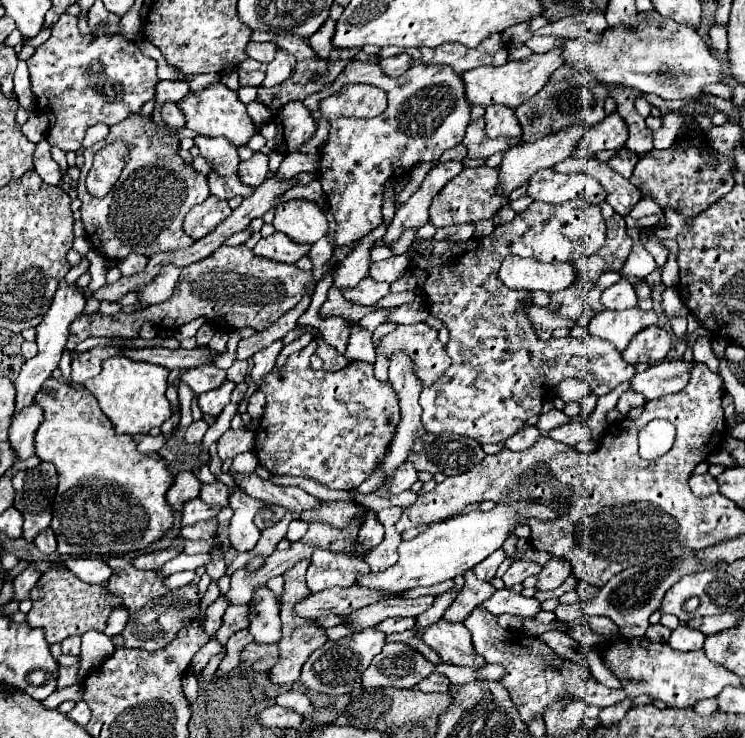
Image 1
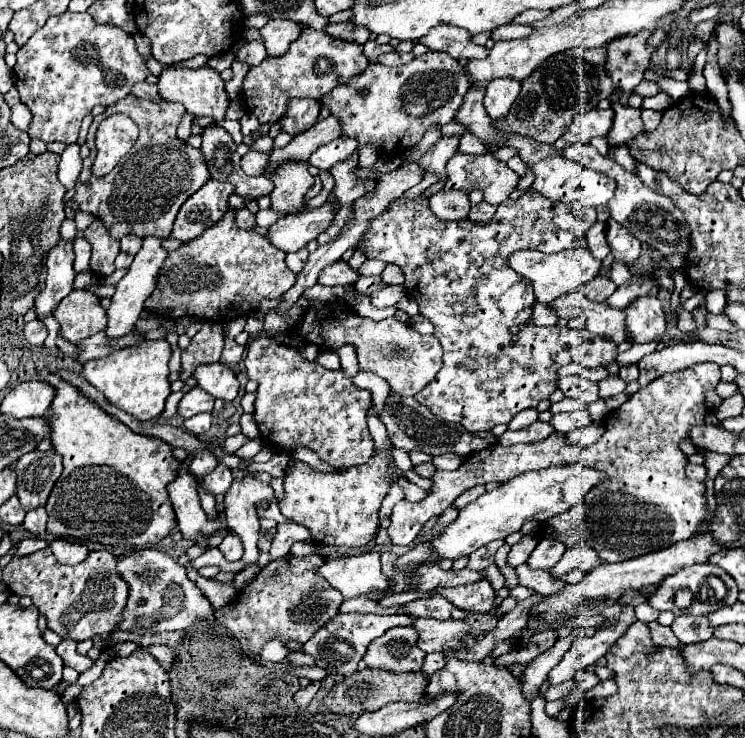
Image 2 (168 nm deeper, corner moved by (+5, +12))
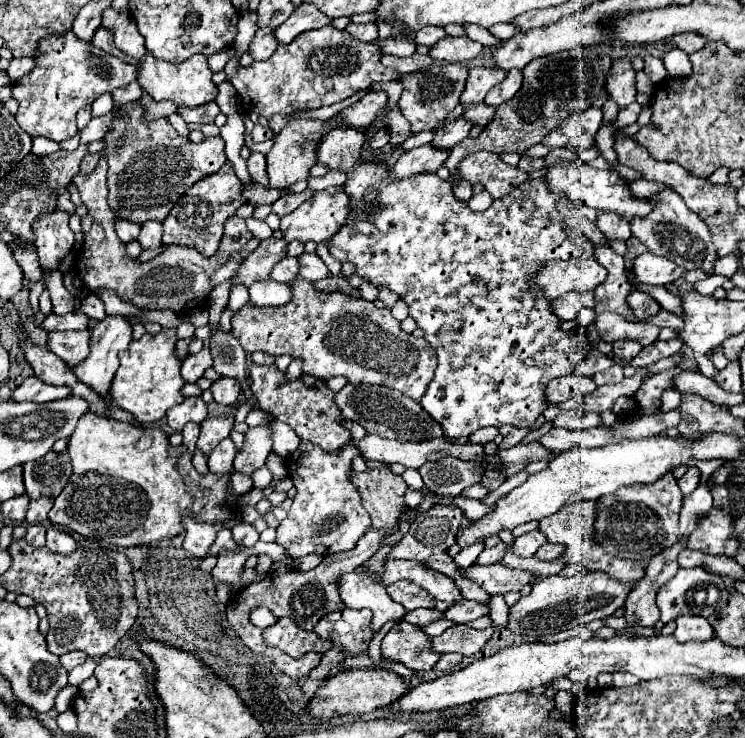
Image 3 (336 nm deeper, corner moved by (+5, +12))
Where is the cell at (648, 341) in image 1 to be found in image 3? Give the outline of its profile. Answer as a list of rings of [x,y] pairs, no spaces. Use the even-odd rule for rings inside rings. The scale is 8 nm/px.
[[[632,290],[628,294],[628,306],[632,308],[634,316],[640,318],[640,320],[648,320],[648,318],[656,316],[658,310],[660,310],[660,304],[650,294],[644,294],[644,292],[638,292],[638,290]]]

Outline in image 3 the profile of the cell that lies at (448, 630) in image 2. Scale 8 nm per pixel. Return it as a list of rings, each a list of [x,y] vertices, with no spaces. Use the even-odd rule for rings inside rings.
[[[454,624],[452,628],[448,628],[442,636],[436,636],[432,638],[432,648],[440,654],[446,654],[446,652],[458,652],[458,654],[464,654],[464,656],[474,656],[478,654],[484,644],[492,638],[492,628],[486,628],[486,630],[474,630],[466,624],[458,626]]]

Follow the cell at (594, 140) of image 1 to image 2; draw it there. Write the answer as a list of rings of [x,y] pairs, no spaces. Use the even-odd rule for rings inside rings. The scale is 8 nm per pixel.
[[[590,110],[590,112],[582,112],[578,116],[572,118],[570,128],[566,130],[564,136],[560,136],[554,142],[554,148],[564,150],[566,146],[574,144],[574,142],[590,142],[596,136],[606,136],[610,132],[614,120],[614,110]]]

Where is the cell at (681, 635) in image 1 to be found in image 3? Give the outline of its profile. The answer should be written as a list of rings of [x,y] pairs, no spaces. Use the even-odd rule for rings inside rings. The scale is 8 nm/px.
[[[680,616],[676,618],[676,640],[684,642],[684,640],[692,640],[692,638],[698,638],[698,640],[710,640],[710,636],[714,636],[714,630],[712,626],[708,624],[706,618],[700,618],[700,616]]]

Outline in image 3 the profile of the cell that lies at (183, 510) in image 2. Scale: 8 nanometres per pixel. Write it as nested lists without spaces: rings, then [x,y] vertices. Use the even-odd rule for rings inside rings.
[[[186,516],[182,520],[184,528],[186,528],[186,540],[184,540],[184,550],[188,550],[194,558],[202,560],[208,556],[210,552],[210,544],[216,540],[216,534],[218,530],[222,528],[232,528],[240,518],[232,518],[232,520],[226,520],[222,524],[208,524],[208,522],[196,522],[194,518]]]

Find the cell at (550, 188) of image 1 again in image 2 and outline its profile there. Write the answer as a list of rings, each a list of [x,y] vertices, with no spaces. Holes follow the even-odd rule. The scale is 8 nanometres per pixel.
[[[556,156],[556,158],[544,158],[540,162],[536,162],[532,166],[532,172],[534,172],[534,184],[532,184],[532,190],[550,198],[550,200],[564,200],[564,202],[572,202],[572,200],[578,200],[578,202],[588,202],[588,206],[602,206],[602,204],[608,204],[608,200],[614,196],[614,190],[616,190],[616,182],[596,170],[590,170],[590,168],[584,168],[580,166],[578,162],[570,162],[562,156]]]

